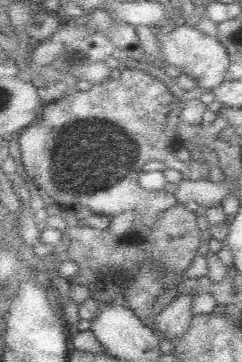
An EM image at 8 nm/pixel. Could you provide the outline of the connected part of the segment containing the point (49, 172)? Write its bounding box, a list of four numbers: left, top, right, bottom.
[17,62,210,246]

